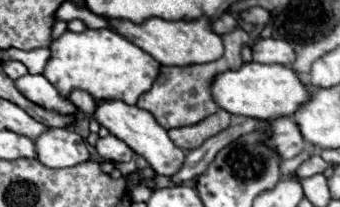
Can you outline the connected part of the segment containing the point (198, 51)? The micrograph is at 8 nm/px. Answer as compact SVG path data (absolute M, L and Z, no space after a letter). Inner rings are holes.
M159 17L145 19L143 23L133 23L133 21L127 21L127 19L107 19L107 23L113 27L113 31L117 31L127 41L141 47L145 53L149 53L161 65L181 67L181 65L189 65L189 63L209 63L209 61L219 59L223 55L221 37L217 33L209 31L209 27L205 27L205 23L209 23L209 17L195 19L193 23L165 21L165 19L159 19Z

